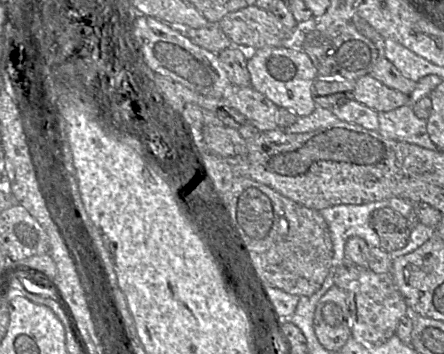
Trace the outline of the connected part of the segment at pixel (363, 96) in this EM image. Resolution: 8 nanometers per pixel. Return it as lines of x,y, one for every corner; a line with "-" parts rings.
369,74
355,81
354,100
379,113
409,104
408,95
387,87

